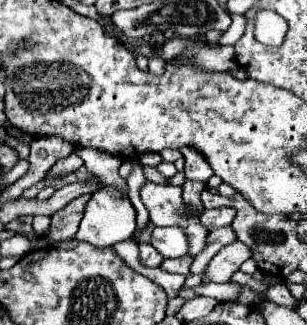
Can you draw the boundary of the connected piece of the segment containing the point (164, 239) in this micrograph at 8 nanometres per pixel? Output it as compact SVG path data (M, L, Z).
M156 227L152 231L150 245L164 257L164 259L174 259L186 255L186 235L178 227Z

